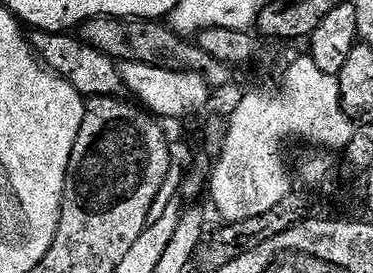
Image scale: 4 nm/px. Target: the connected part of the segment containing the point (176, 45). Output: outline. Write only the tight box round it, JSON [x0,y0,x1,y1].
[80,17,231,90]

